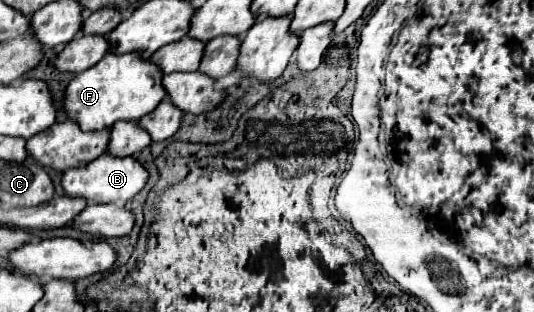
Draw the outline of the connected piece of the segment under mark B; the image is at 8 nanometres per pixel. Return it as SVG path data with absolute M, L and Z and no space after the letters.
M103 154L97 160L93 160L93 164L87 164L85 168L63 172L61 186L65 196L71 196L71 198L85 198L87 202L93 202L93 204L125 204L145 186L147 178L149 178L147 170L135 158L131 156L111 158Z

